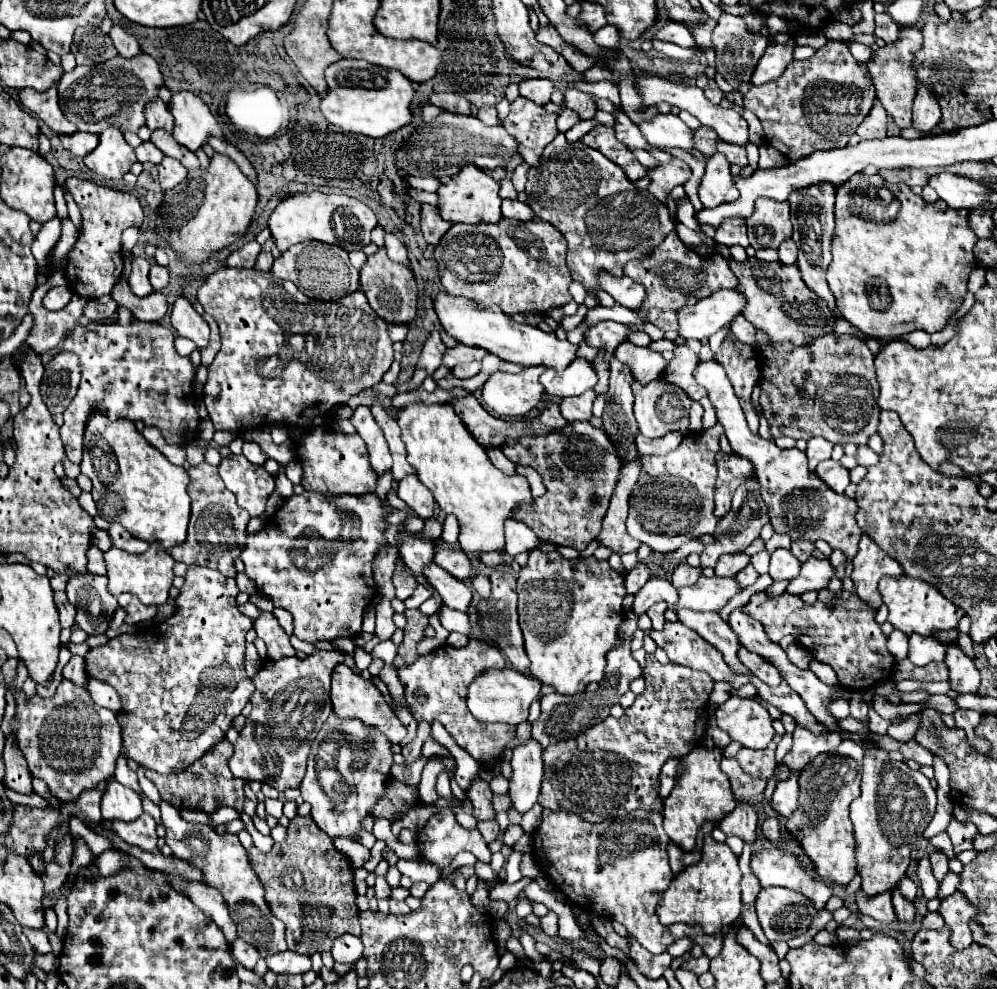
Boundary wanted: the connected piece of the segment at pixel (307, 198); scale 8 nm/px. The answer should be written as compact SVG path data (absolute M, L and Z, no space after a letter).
M317 190L283 198L269 218L273 240L281 252L303 240L321 240L329 244L339 244L347 252L361 250L361 246L371 242L371 230L375 228L375 224L377 216L367 204L345 194L321 194Z

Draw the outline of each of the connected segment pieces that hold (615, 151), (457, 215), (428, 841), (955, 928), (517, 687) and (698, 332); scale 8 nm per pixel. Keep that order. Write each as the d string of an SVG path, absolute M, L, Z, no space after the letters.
M593 128L581 138L581 142L585 146L599 150L607 158L611 158L611 162L621 166L625 170L627 178L631 178L633 182L643 178L643 166L637 162L633 152L629 152L629 148L615 138L613 128Z
M467 164L459 174L449 178L439 190L439 212L443 220L449 222L463 222L463 224L497 224L501 214L501 196L499 196L499 182L495 182L489 174L485 174L481 168Z
M439 810L427 820L417 832L417 848L419 854L437 868L447 868L463 850L475 854L477 860L487 864L491 860L491 852L479 830L461 828L451 810Z
M955 892L941 902L939 914L945 918L945 924L951 928L951 944L957 950L967 948L973 942L969 922L979 914L979 908L973 906L961 892Z
M489 668L481 672L469 686L467 706L479 722L503 722L503 724L521 724L529 716L531 702L539 696L541 682L537 678L525 676L513 668Z
M717 290L701 298L695 306L679 310L679 336L685 340L705 340L743 314L747 298L739 290Z

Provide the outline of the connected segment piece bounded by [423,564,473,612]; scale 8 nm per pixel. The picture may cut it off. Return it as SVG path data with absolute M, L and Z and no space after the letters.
M431 564L429 568L425 568L425 578L429 580L429 584L441 594L441 600L445 606L459 610L459 612L467 612L473 600L473 590L469 586L465 586L461 580L453 578L451 574L447 574L443 568Z

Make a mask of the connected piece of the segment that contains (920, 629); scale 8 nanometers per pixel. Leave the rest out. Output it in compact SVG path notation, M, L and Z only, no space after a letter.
M905 574L899 578L885 576L879 582L879 592L883 596L883 602L889 608L887 620L895 628L903 630L905 634L917 632L917 634L929 636L933 630L951 630L951 628L957 628L959 618L965 614L959 606L949 602L933 584L927 584L925 580L919 580L919 578L909 578Z

